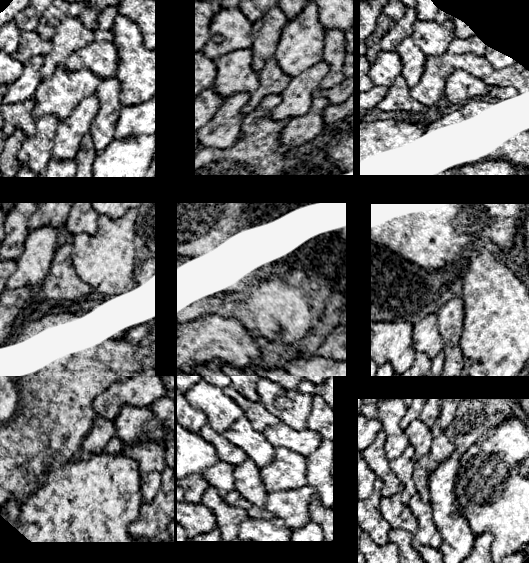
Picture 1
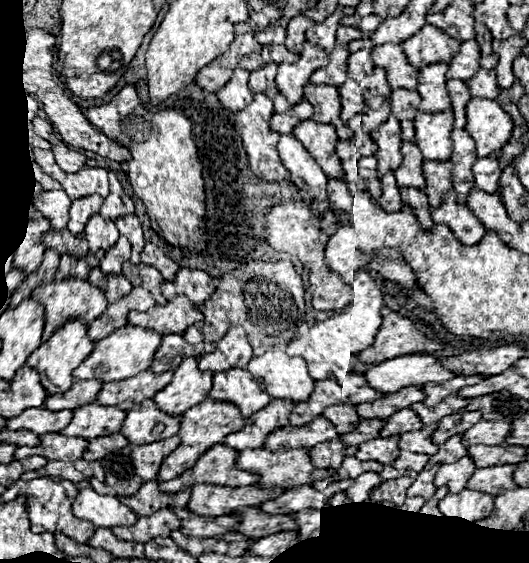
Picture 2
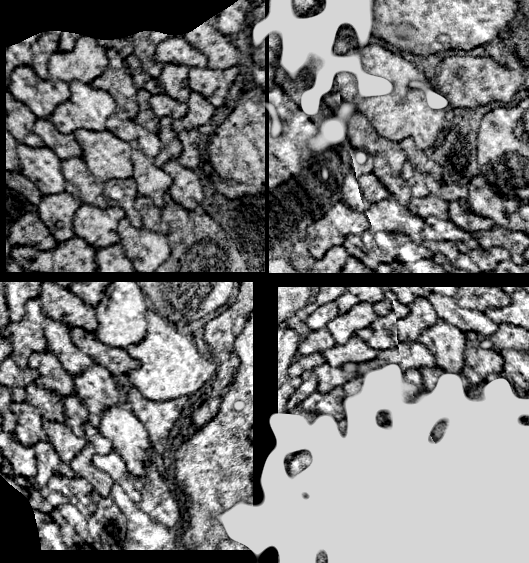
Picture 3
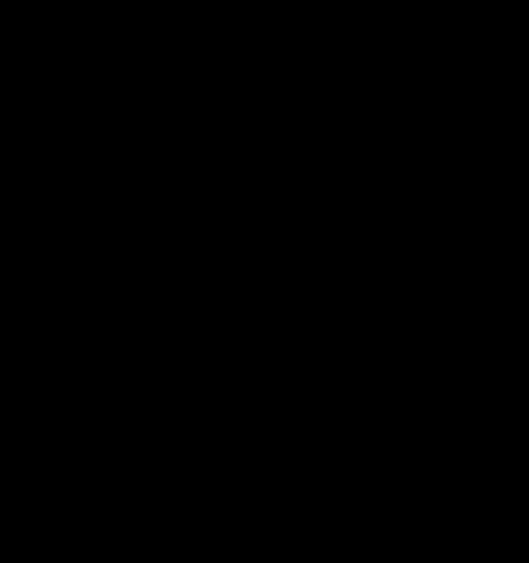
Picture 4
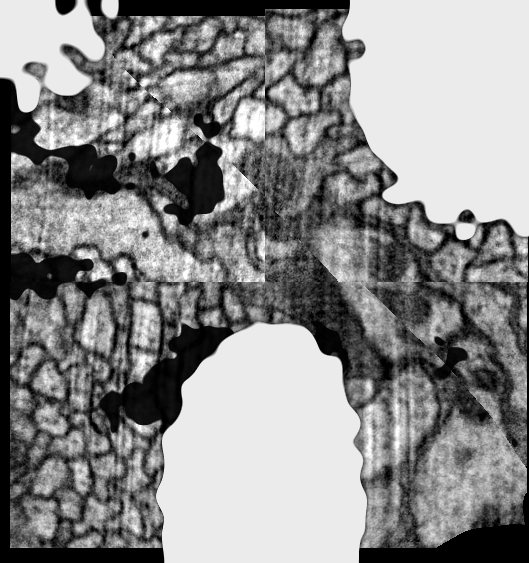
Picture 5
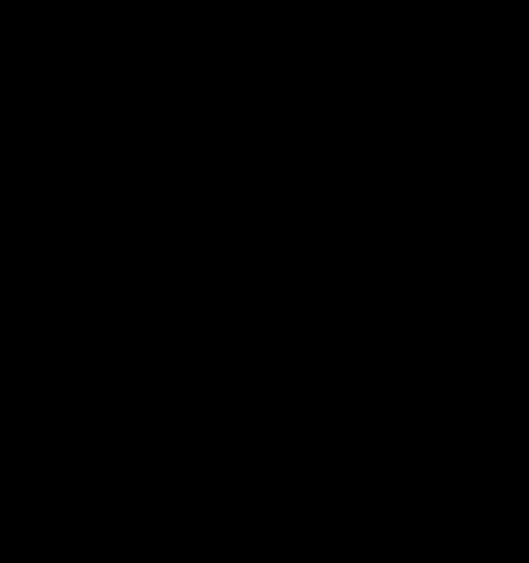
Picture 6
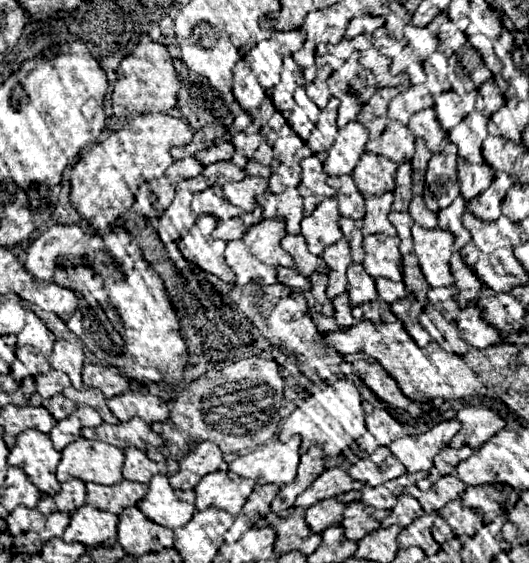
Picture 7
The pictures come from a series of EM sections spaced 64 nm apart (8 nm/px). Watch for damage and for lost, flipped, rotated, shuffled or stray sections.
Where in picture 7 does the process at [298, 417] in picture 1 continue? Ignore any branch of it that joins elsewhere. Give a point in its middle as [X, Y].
[321, 231]

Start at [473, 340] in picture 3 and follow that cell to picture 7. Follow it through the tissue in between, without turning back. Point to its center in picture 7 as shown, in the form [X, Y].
[395, 142]

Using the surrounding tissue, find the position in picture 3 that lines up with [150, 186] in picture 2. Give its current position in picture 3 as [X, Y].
[250, 117]

